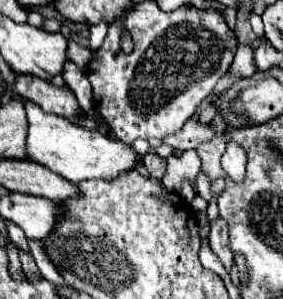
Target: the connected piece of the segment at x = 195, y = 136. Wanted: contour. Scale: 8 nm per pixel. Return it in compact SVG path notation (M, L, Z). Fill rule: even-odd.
M191 118L179 132L175 132L173 136L165 136L163 144L175 148L177 152L185 152L189 148L197 148L197 142L203 142L211 136L213 132L209 130L209 126L199 126L197 118Z

